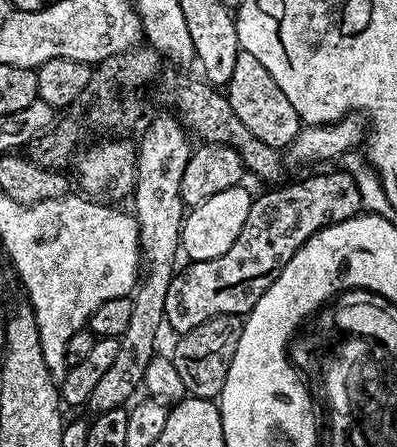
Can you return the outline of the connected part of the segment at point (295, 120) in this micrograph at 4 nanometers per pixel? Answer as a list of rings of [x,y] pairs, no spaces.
[[[238,52],[236,68],[232,71],[232,79],[228,86],[228,96],[232,103],[232,111],[236,111],[236,119],[260,139],[260,143],[268,143],[268,147],[279,151],[285,150],[297,139],[304,122],[296,115],[296,107],[288,103],[288,95],[280,91],[276,79],[268,75],[264,63],[256,59],[256,55]]]

